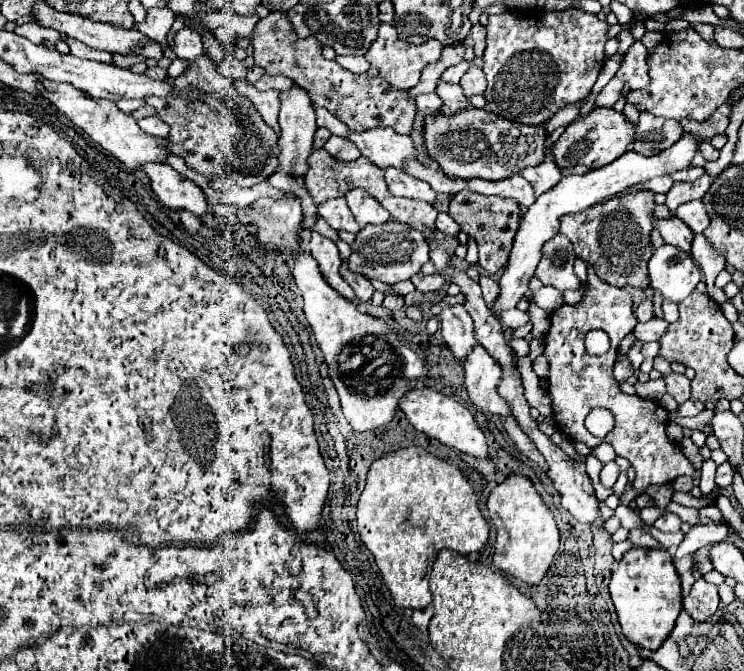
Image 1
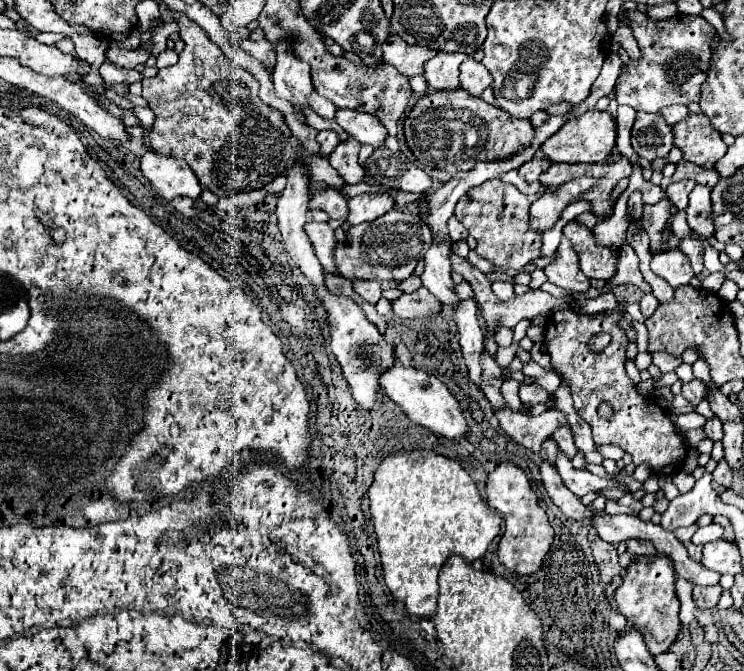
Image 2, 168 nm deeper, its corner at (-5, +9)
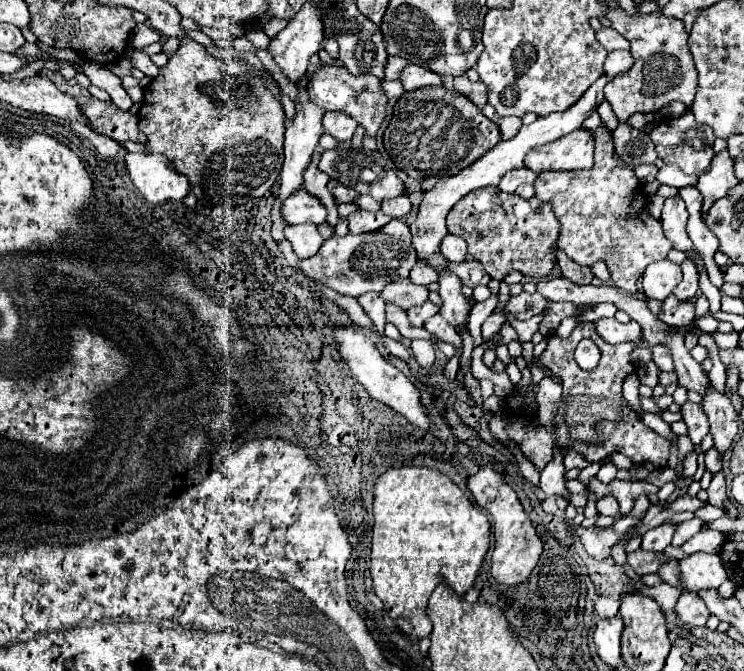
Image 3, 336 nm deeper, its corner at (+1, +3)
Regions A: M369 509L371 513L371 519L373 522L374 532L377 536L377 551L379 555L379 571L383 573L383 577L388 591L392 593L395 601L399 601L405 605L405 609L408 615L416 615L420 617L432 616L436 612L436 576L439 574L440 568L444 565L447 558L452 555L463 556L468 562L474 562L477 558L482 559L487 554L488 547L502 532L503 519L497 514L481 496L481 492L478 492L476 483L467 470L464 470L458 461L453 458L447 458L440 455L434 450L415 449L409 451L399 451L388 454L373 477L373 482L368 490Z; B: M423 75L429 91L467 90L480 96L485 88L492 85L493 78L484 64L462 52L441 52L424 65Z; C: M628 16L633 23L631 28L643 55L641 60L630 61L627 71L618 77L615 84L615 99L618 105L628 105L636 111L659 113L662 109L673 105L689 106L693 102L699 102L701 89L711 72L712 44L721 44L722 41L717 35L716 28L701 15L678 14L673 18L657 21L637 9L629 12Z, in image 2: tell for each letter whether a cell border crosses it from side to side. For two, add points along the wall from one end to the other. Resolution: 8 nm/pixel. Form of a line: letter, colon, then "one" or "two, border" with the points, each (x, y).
A: one
B: two, border (468, 57), (458, 66), (458, 79), (461, 87)
C: one

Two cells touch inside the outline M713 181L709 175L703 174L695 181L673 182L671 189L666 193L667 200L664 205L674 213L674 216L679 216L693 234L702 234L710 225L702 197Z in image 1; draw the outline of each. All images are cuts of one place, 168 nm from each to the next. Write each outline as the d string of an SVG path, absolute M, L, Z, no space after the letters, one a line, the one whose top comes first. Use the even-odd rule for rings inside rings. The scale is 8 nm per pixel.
M703 174L695 181L673 182L671 189L666 193L667 200L664 205L672 212L675 212L683 203L702 198L711 187L711 184L713 184L713 181L714 179L709 177L709 175Z
M702 198L683 203L673 213L674 216L679 216L679 219L691 229L693 234L702 234L710 225L710 219L707 216L707 210L705 210Z

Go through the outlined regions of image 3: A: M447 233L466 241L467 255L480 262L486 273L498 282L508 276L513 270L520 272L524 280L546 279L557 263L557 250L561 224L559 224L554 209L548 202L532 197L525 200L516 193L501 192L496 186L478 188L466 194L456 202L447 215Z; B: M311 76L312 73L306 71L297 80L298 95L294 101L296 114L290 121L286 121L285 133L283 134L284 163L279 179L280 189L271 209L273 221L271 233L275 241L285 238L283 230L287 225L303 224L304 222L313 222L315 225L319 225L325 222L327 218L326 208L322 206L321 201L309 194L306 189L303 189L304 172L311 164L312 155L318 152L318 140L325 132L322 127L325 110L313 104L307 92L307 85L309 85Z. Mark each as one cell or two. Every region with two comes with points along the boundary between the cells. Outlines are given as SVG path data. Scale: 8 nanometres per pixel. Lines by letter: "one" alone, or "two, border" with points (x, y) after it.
A: one
B: two, border (302, 189), (295, 189), (279, 204), (278, 212), (286, 225)

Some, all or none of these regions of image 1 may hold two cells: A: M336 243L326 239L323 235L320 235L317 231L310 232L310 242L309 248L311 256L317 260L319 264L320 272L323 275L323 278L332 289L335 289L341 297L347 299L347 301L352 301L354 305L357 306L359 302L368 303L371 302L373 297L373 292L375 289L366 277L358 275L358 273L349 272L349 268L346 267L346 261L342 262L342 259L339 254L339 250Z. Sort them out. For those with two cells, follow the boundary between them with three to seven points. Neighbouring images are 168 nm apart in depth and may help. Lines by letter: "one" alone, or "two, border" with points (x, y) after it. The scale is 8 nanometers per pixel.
A: two, border (342, 262), (339, 274), (352, 288), (354, 296), (359, 301)

